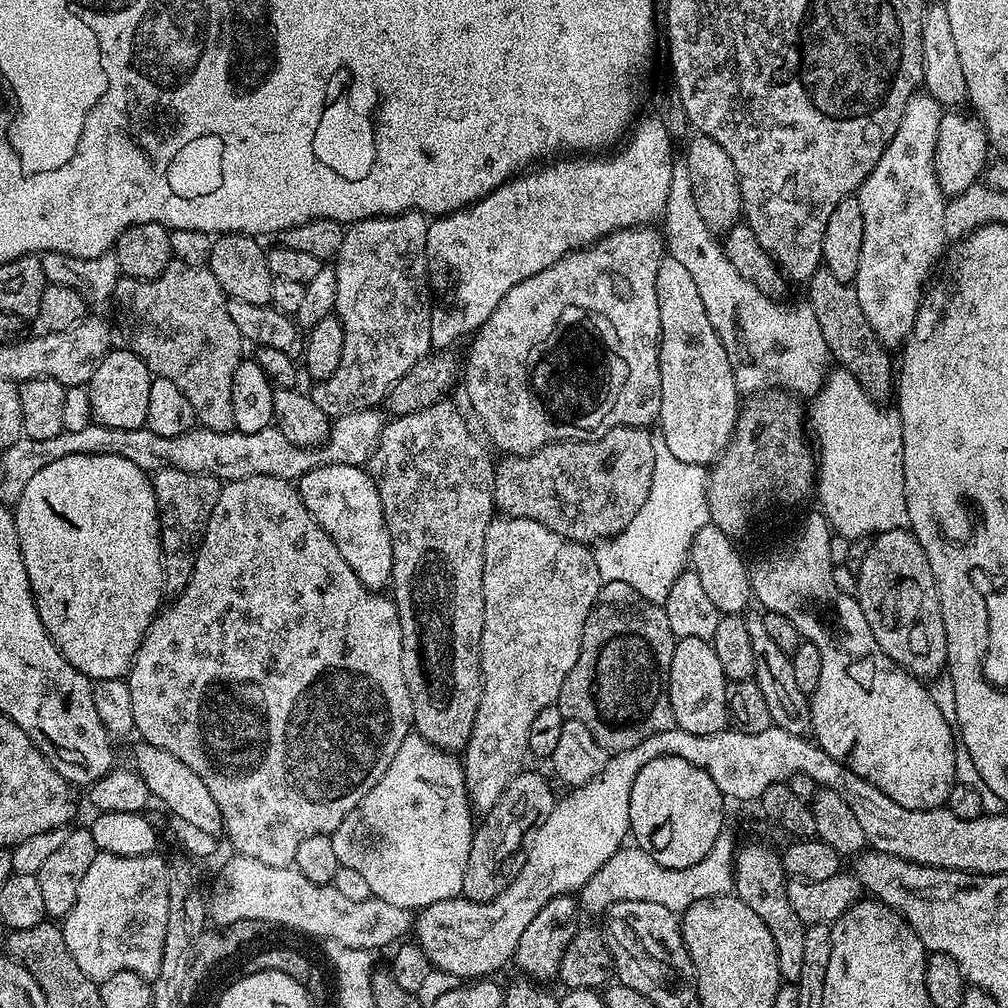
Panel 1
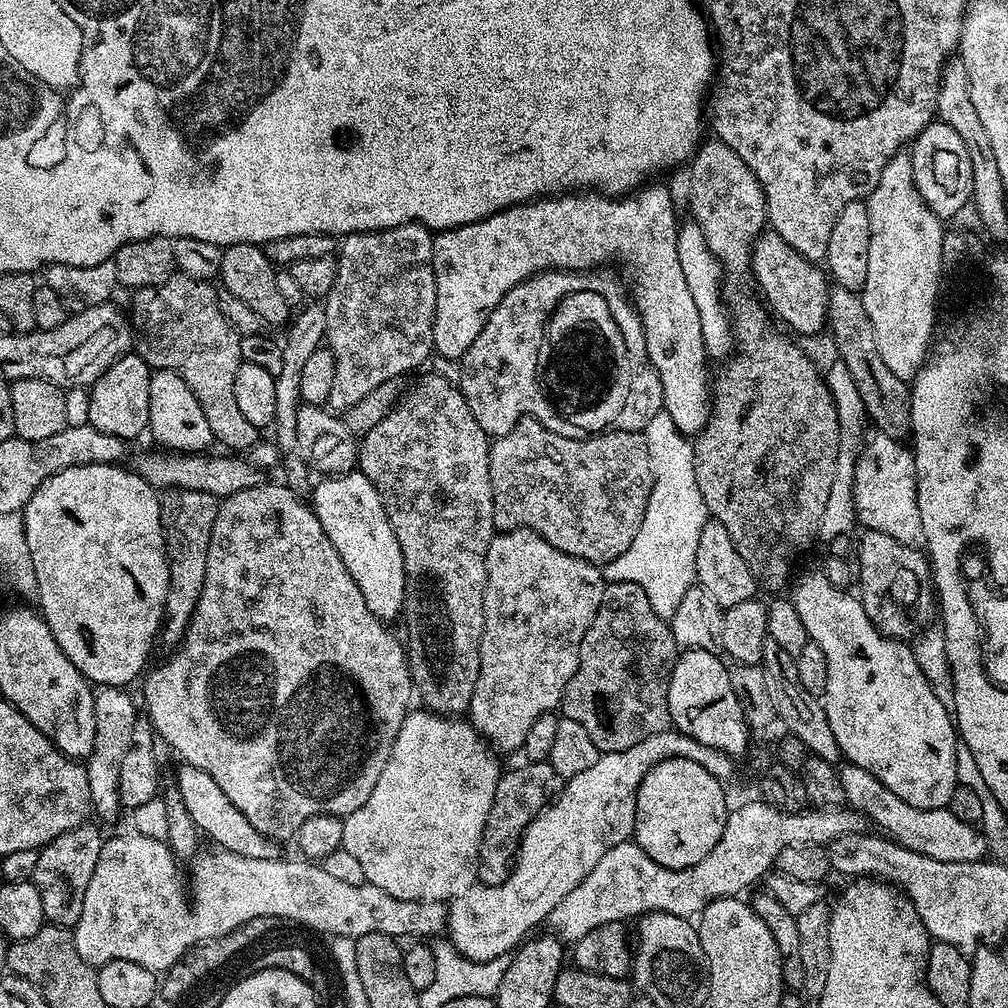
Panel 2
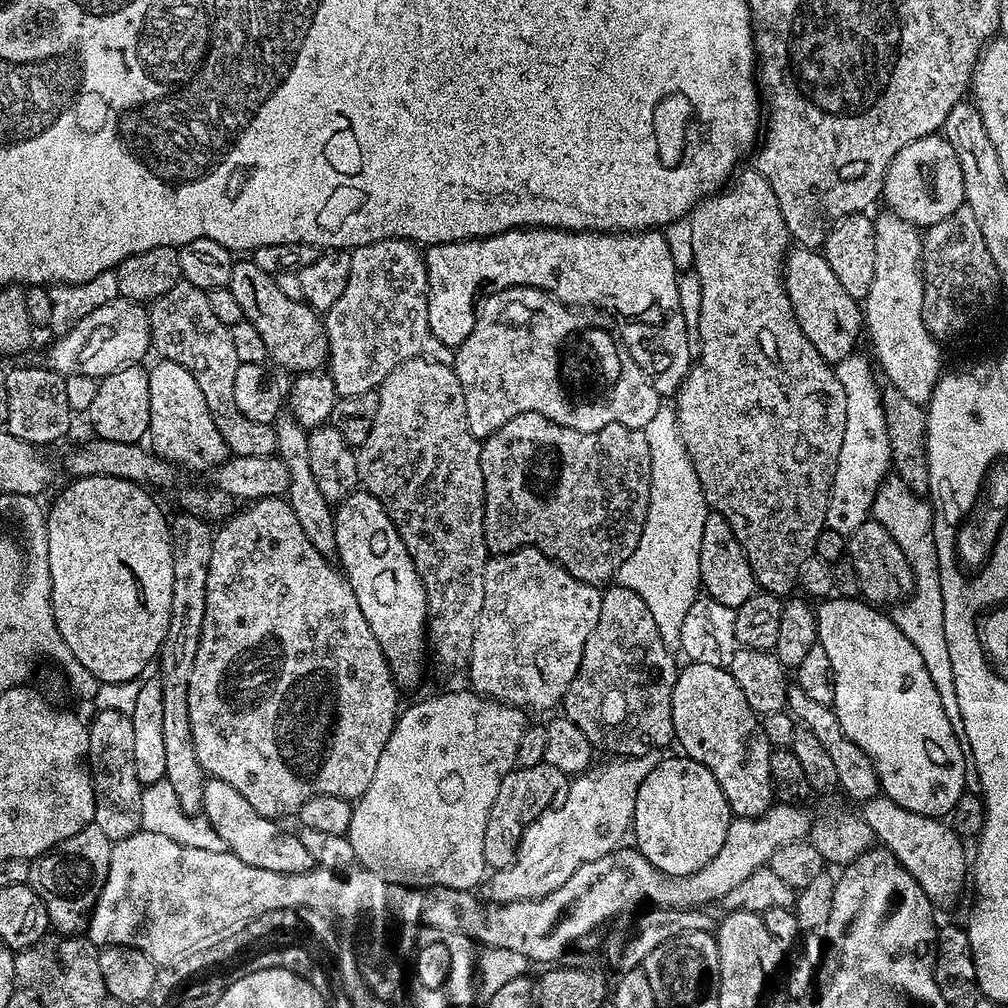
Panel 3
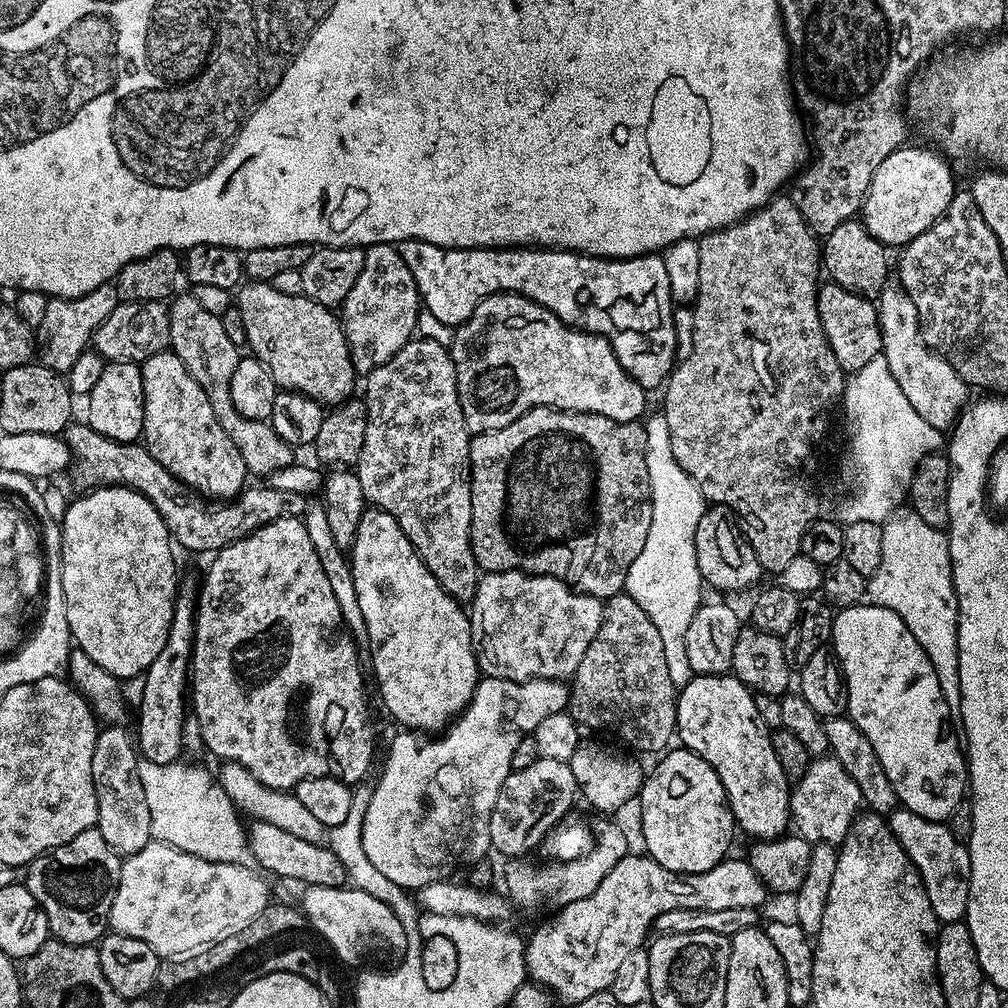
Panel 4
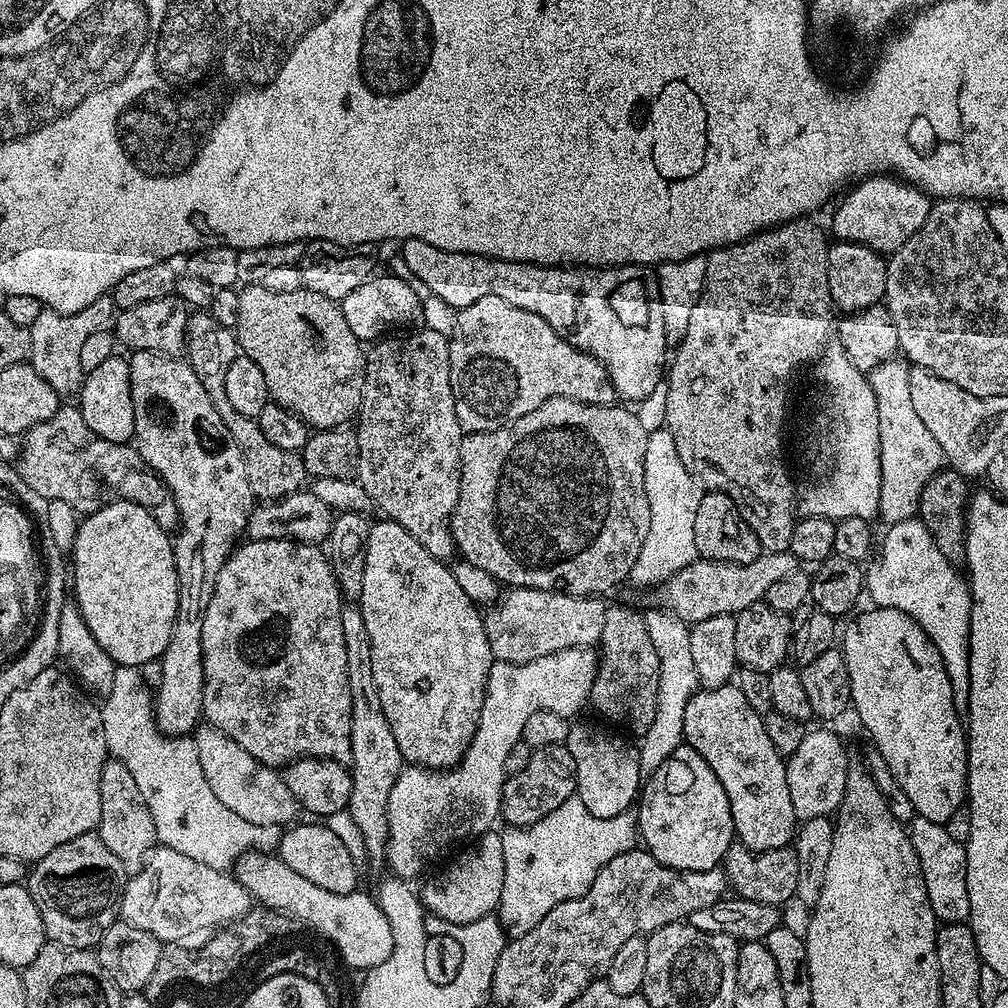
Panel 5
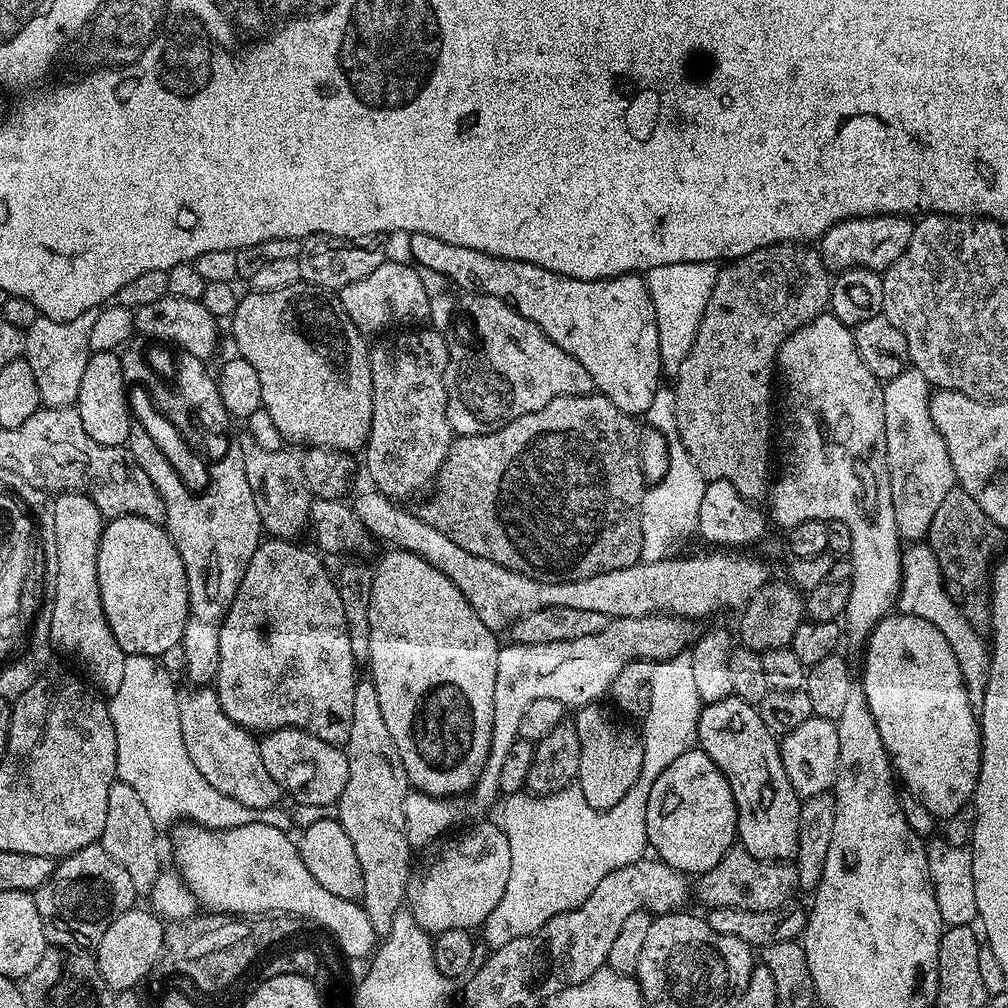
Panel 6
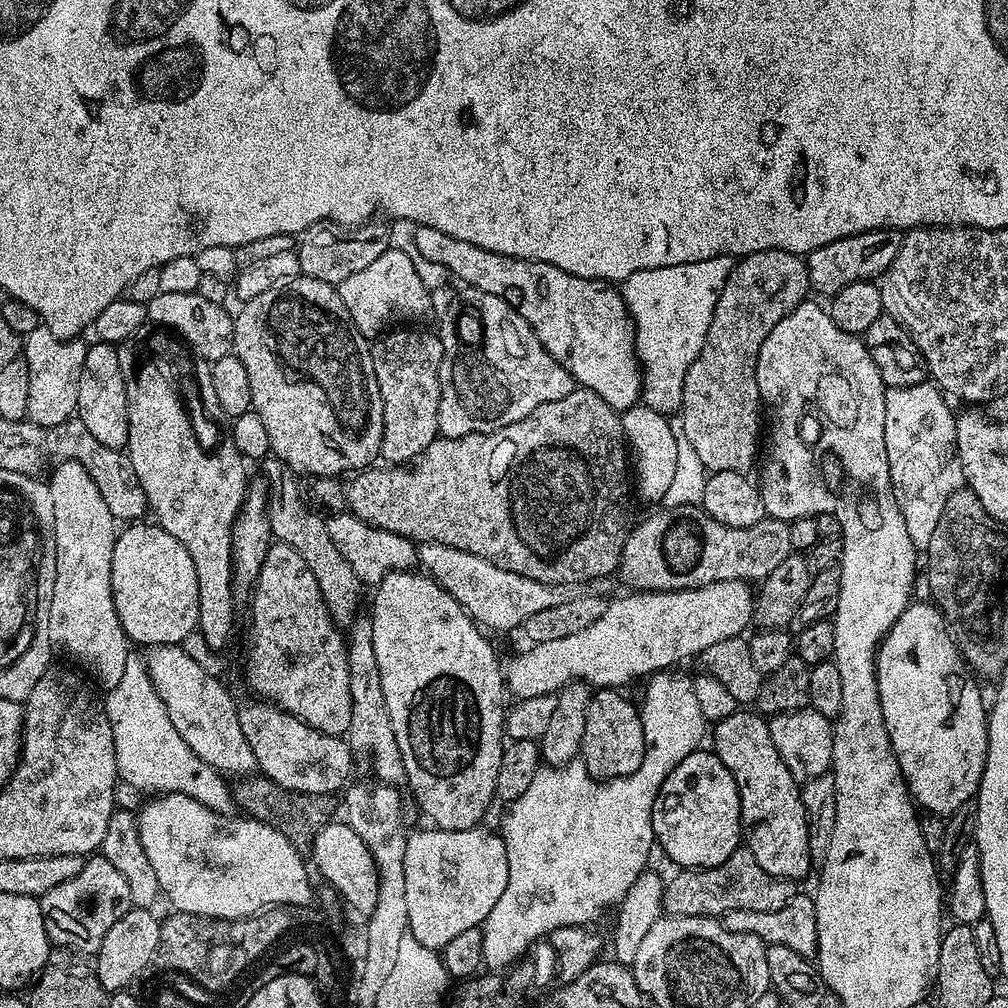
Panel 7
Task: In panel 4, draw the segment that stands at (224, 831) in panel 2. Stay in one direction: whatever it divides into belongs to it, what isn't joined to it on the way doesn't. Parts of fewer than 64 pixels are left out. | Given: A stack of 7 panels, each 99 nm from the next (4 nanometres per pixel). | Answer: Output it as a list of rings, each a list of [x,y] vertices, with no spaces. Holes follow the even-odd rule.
[[[261,820],[255,821],[247,833],[252,859],[265,873],[273,872],[284,880],[301,880],[304,886],[313,888],[338,888],[348,880],[337,855],[324,844],[302,842],[302,838],[294,838],[294,834],[286,834],[286,830],[278,830],[278,826]]]

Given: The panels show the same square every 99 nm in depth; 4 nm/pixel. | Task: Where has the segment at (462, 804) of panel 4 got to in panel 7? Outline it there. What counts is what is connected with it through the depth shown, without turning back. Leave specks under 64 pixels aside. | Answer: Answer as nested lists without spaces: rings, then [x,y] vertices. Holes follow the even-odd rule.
[[[715,580],[713,584],[707,584],[701,588],[683,588],[680,592],[642,592],[639,590],[629,591],[629,596],[620,596],[617,600],[609,599],[604,605],[604,613],[602,618],[597,618],[595,622],[590,622],[590,626],[586,626],[586,630],[578,630],[578,634],[570,634],[570,638],[557,638],[554,642],[542,642],[541,644],[532,644],[528,646],[525,652],[520,652],[512,661],[507,661],[506,664],[506,688],[509,693],[513,692],[513,697],[516,700],[525,700],[534,696],[547,696],[555,694],[561,688],[572,683],[573,680],[583,680],[585,684],[591,686],[593,689],[599,690],[601,688],[615,688],[619,689],[620,684],[628,684],[631,680],[647,678],[654,672],[663,672],[671,669],[679,660],[688,660],[699,657],[701,652],[706,651],[710,646],[714,646],[714,642],[722,642],[722,638],[734,638],[741,635],[745,630],[747,624],[753,623],[752,606],[754,603],[754,592],[745,581],[742,580]]]

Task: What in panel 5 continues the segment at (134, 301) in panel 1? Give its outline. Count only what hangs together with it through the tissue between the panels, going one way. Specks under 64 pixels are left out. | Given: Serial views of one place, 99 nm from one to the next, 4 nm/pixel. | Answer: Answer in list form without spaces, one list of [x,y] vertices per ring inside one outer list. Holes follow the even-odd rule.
[[[196,310],[189,315],[186,362],[194,370],[206,400],[212,403],[213,410],[220,415],[228,431],[227,439],[232,440],[238,450],[242,450],[242,458],[246,462],[246,478],[250,478],[253,497],[260,502],[280,500],[305,487],[309,474],[304,465],[304,457],[301,453],[281,450],[279,446],[271,444],[266,434],[262,434],[259,419],[238,414],[238,410],[234,410],[234,405],[226,399],[226,373],[230,370],[230,362],[234,362],[237,355],[238,345],[233,329],[222,326],[222,322],[213,318],[208,310]]]

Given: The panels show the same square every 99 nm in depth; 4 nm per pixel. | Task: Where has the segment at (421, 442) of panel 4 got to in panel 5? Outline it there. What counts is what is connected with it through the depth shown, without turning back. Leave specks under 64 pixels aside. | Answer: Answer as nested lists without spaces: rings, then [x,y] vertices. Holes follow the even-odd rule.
[[[423,328],[416,330],[421,332],[381,339],[367,349],[362,402],[354,428],[360,447],[356,476],[369,501],[375,507],[377,504],[387,519],[398,522],[407,532],[414,534],[414,538],[418,538],[434,558],[448,562],[457,555],[450,521],[460,493],[460,447],[466,433],[454,410],[449,337],[432,328]]]

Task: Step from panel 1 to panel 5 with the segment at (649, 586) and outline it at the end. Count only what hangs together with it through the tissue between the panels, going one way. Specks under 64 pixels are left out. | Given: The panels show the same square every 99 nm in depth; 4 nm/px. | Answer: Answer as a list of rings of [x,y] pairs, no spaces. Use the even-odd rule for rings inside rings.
[[[667,426],[659,427],[649,431],[646,446],[644,481],[646,498],[650,502],[650,531],[646,533],[642,554],[638,554],[638,562],[634,562],[632,567],[630,580],[636,584],[659,585],[667,582],[675,572],[698,559],[694,542],[694,514],[698,510],[702,488],[688,473],[686,466],[682,466],[682,458],[678,458],[678,450],[674,446],[674,434],[670,434]],[[659,610],[660,612],[644,612],[644,621],[650,630],[650,642],[654,642],[654,650],[660,659],[660,678],[658,680],[658,710],[654,710],[654,722],[650,724],[650,730],[642,733],[639,741],[640,771],[651,774],[656,771],[674,750],[684,744],[684,719],[686,718],[686,704],[698,690],[698,670],[694,670],[694,661],[690,655],[690,628],[684,621],[678,619],[671,611]]]

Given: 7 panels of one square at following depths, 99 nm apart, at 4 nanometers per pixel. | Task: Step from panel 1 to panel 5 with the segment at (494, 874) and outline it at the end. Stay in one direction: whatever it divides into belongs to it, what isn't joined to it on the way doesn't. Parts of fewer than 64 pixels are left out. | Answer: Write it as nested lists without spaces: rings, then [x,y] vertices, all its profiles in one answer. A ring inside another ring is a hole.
[[[555,744],[549,748],[537,748],[532,753],[526,767],[518,770],[518,774],[508,776],[504,781],[504,793],[500,803],[500,816],[505,825],[514,828],[529,828],[534,822],[546,818],[566,798],[576,794],[576,771],[574,758],[570,758],[570,750],[564,744]]]

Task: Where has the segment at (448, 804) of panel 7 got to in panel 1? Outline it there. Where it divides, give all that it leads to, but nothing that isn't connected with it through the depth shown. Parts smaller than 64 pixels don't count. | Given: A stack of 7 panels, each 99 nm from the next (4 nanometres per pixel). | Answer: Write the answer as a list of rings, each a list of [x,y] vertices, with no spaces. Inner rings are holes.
[[[321,464],[320,467],[310,470],[298,481],[300,497],[306,502],[306,510],[314,514],[318,526],[330,534],[334,546],[338,546],[338,554],[346,558],[346,566],[358,574],[358,578],[366,587],[373,590],[389,583],[392,579],[392,539],[386,526],[386,518],[382,510],[382,498],[374,486],[372,477],[363,467],[355,468],[349,464]]]

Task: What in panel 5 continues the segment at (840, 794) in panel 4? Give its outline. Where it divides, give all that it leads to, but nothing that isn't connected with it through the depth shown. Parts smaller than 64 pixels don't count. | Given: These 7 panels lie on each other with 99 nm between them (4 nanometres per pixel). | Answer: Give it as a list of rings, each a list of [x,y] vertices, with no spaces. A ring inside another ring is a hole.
[[[820,727],[824,728],[805,731],[798,750],[786,757],[786,786],[790,786],[790,802],[800,822],[823,816],[831,817],[839,810],[846,794],[850,757],[843,742],[828,729],[831,727]]]

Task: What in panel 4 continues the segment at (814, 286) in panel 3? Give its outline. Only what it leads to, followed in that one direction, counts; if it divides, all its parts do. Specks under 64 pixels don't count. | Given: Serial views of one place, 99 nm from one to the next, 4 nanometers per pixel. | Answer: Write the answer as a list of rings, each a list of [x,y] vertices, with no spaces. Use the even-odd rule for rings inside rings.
[[[824,282],[819,285],[816,301],[826,342],[830,342],[830,350],[834,350],[834,358],[838,358],[838,366],[842,366],[845,373],[861,370],[866,362],[882,352],[880,315],[876,312],[876,304],[869,297]]]

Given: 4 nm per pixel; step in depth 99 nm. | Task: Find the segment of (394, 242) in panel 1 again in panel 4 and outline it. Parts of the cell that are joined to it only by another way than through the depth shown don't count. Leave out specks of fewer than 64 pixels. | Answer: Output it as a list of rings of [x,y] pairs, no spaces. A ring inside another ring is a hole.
[[[370,244],[364,248],[362,274],[346,294],[338,315],[344,326],[352,364],[357,373],[367,374],[390,362],[402,346],[417,335],[416,319],[422,316],[422,305],[414,274],[402,262],[400,248],[395,244]]]

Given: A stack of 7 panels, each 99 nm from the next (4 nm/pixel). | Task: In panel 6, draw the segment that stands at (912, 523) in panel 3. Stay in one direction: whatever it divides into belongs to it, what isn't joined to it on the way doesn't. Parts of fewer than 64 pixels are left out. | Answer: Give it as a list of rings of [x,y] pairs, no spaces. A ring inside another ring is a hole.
[[[912,542],[902,552],[902,578],[900,579],[900,595],[898,608],[903,615],[917,616],[942,633],[942,638],[950,642],[950,650],[954,650],[954,658],[958,658],[958,670],[962,670],[964,685],[972,707],[979,710],[986,694],[988,681],[989,645],[980,638],[975,625],[962,614],[962,610],[950,598],[944,589],[944,575],[940,569],[934,550],[927,543]]]

